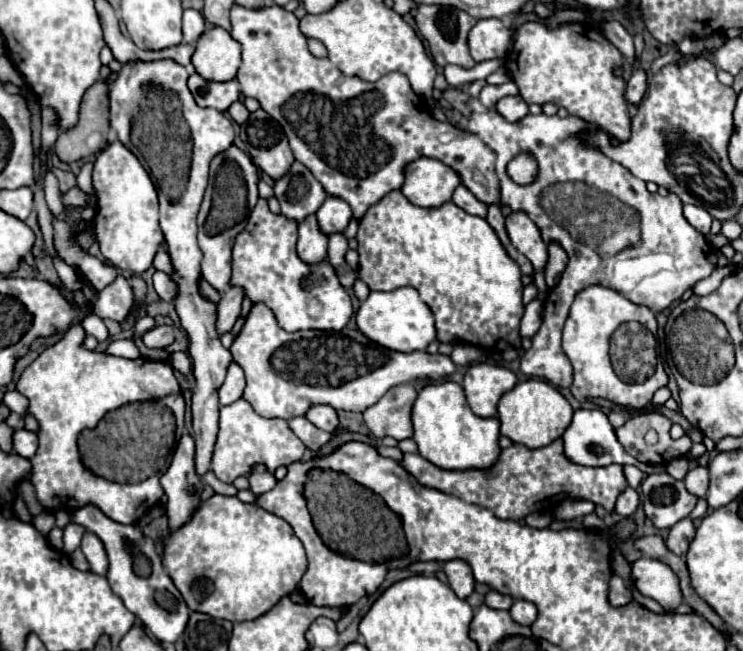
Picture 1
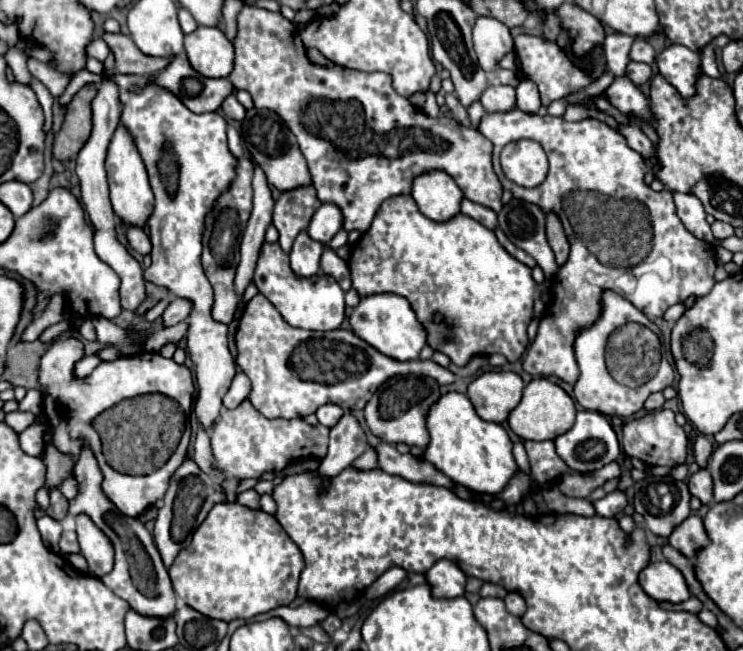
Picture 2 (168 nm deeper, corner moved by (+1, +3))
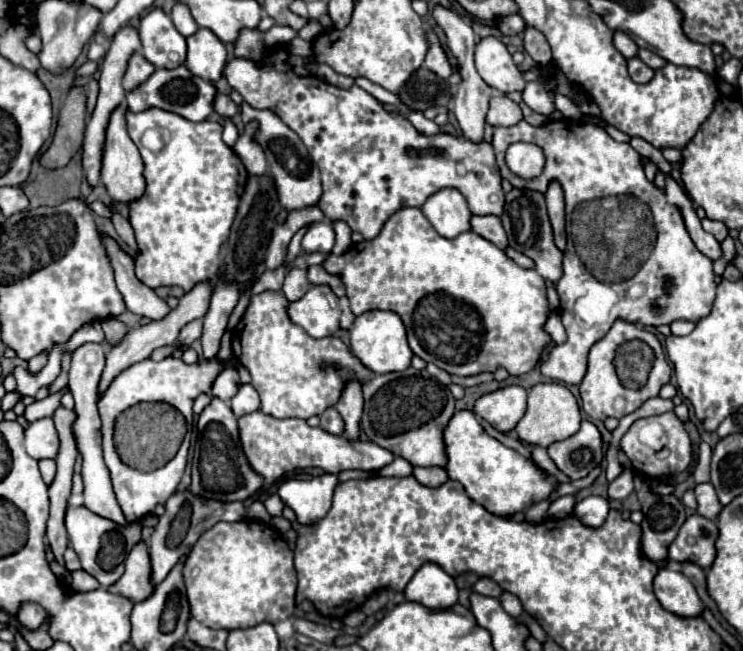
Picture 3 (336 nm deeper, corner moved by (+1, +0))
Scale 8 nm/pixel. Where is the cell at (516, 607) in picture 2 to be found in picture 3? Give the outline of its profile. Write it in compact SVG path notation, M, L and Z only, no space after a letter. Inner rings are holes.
M504 592L504 594L500 596L500 602L502 602L502 608L504 608L510 616L514 616L514 618L520 618L520 616L522 616L522 604L518 602L518 598L514 598L514 594Z

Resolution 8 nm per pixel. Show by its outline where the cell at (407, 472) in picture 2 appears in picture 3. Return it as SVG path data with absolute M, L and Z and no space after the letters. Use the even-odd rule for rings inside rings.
M260 410L244 414L238 418L240 428L240 444L244 450L244 456L252 470L264 478L266 484L276 482L286 472L294 468L308 468L316 466L324 472L340 472L348 468L360 468L360 470L380 470L388 466L394 460L394 454L374 442L350 442L342 436L334 436L322 428L312 428L306 424L306 420L300 418L286 418L278 420L272 418Z

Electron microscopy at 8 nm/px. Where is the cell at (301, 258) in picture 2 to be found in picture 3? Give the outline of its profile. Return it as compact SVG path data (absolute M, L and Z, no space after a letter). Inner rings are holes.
M292 266L286 274L286 280L284 280L284 286L282 286L282 292L284 296L292 302L292 300L298 300L302 298L302 294L306 294L306 290L310 288L310 282L306 278L306 268L298 268L298 266Z

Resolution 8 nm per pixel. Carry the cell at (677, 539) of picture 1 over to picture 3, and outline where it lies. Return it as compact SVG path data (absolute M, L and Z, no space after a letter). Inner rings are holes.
M692 514L682 524L676 540L670 544L670 558L676 562L694 562L708 570L716 558L714 540L718 538L716 522Z

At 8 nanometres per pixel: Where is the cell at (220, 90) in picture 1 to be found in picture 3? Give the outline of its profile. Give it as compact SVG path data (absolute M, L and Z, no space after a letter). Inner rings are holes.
M178 66L172 70L158 68L146 82L142 82L138 88L126 94L126 102L132 112L142 112L150 106L158 106L162 110L176 112L184 116L186 120L200 122L200 120L206 120L214 112L214 96L216 96L216 86L212 82L204 82L202 78L190 74L186 66Z

